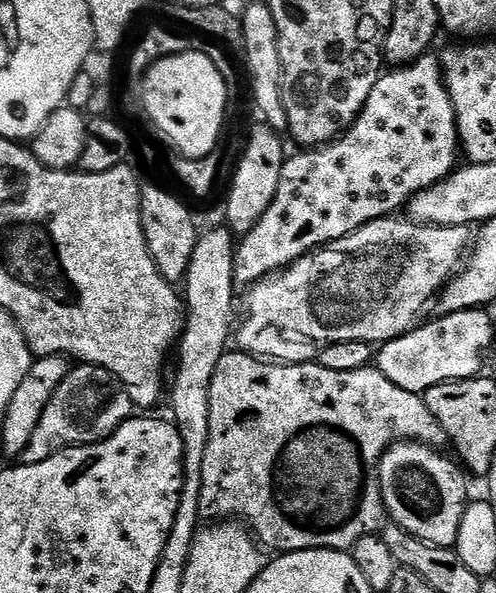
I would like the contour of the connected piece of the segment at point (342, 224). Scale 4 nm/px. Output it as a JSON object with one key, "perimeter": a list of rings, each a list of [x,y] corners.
{"perimeter":[[[428,52],[415,62],[409,62],[405,66],[391,68],[386,72],[380,73],[377,84],[373,84],[373,92],[369,92],[369,100],[365,100],[363,111],[359,114],[358,120],[346,132],[339,135],[334,142],[327,143],[326,146],[304,149],[299,152],[303,154],[295,154],[292,158],[290,155],[284,161],[281,168],[281,180],[277,184],[277,196],[273,196],[273,202],[269,204],[265,216],[261,216],[261,220],[257,220],[257,224],[251,231],[242,235],[241,241],[235,247],[235,281],[240,287],[250,288],[255,283],[260,282],[261,279],[270,278],[272,274],[278,274],[280,270],[292,266],[296,260],[305,257],[311,251],[325,247],[331,242],[341,240],[355,230],[360,230],[362,226],[369,224],[373,220],[385,218],[402,211],[399,209],[402,206],[404,209],[415,195],[431,186],[436,186],[437,183],[443,181],[444,178],[448,178],[453,173],[457,166],[455,157],[458,159],[461,154],[457,116],[453,112],[453,100],[449,96],[446,84],[443,82],[443,68],[440,59],[436,55],[434,58],[433,55],[434,53]]]}

